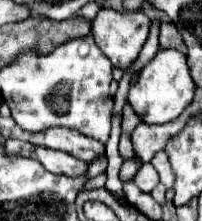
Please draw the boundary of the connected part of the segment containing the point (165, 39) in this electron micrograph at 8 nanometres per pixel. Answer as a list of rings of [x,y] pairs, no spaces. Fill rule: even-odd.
[[[166,22],[160,26],[160,46],[162,48],[176,48],[186,54],[184,38],[178,34],[178,30],[172,26],[172,22]]]

